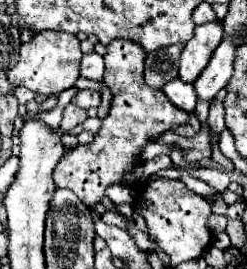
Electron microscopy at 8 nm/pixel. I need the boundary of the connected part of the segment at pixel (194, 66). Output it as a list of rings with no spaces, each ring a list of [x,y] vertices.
[[[216,21],[198,25],[194,29],[194,37],[184,45],[180,53],[180,79],[186,83],[194,83],[202,69],[208,65],[214,49],[222,41],[222,25]]]

